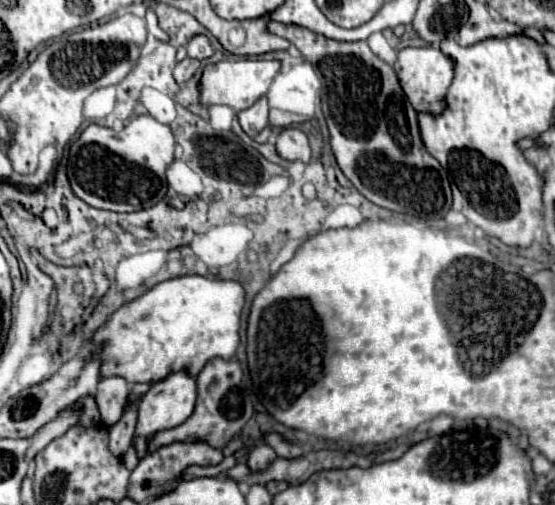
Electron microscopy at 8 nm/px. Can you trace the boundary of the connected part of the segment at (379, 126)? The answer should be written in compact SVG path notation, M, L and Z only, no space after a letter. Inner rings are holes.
M267 22L267 30L293 42L319 68L327 88L327 126L331 150L341 172L373 204L419 218L441 218L451 208L447 170L429 154L419 134L417 112L405 98L395 70L377 58L367 42L337 42L303 26ZM343 54L343 56L337 56ZM427 170L427 174L403 174Z

